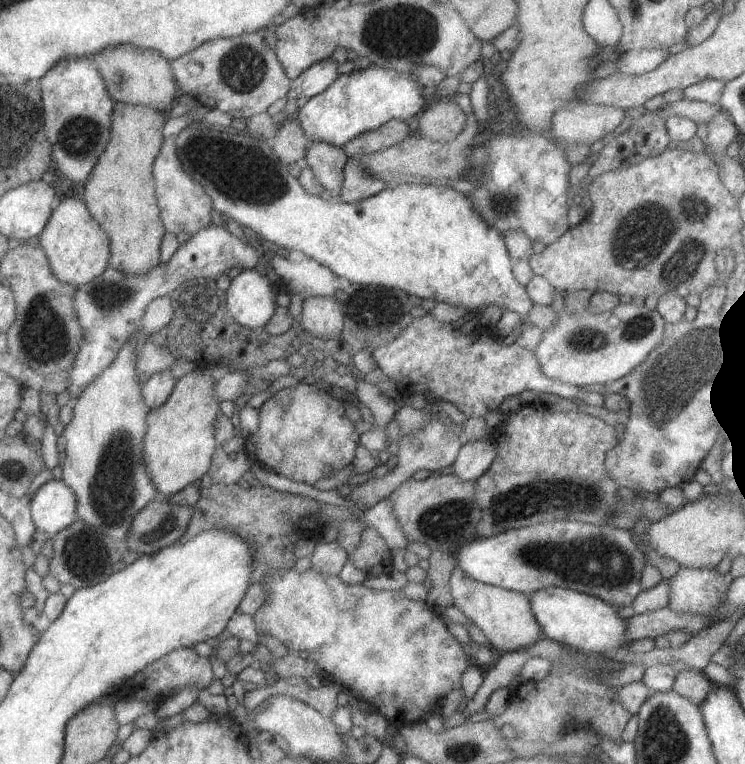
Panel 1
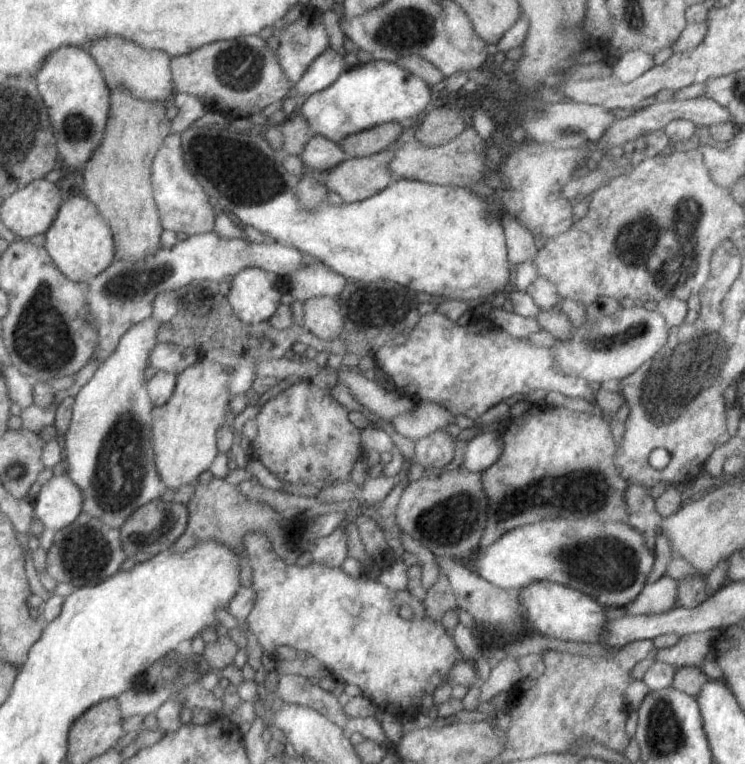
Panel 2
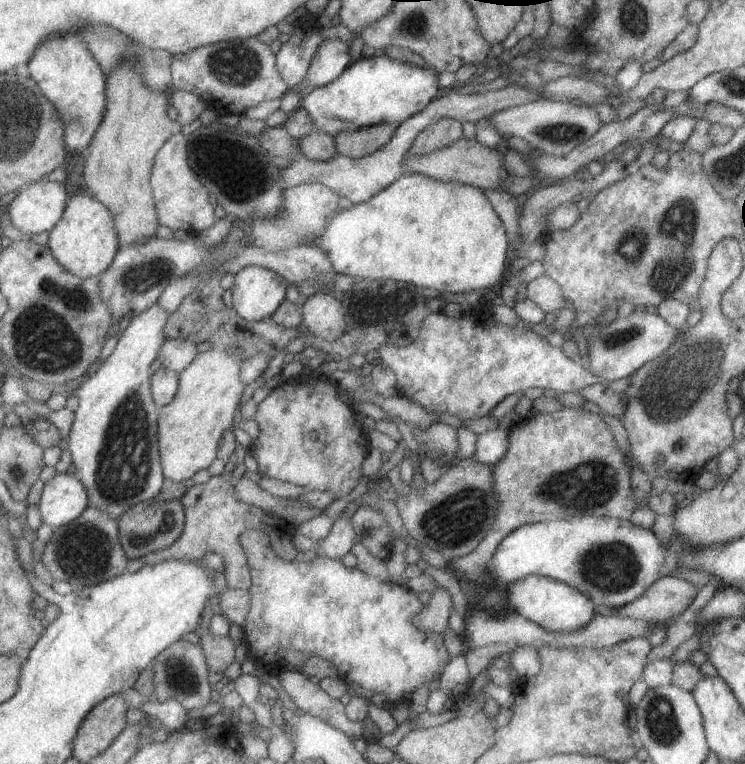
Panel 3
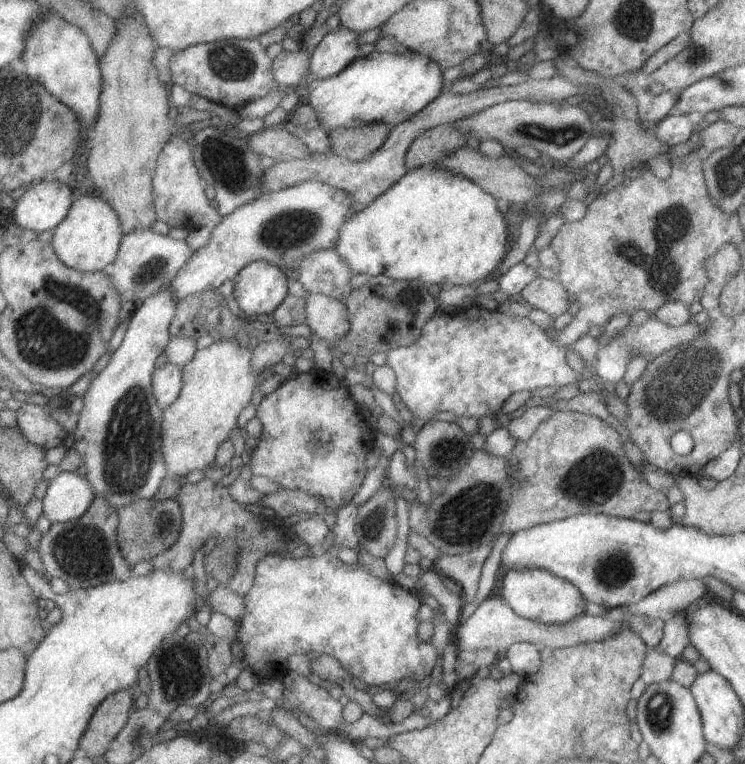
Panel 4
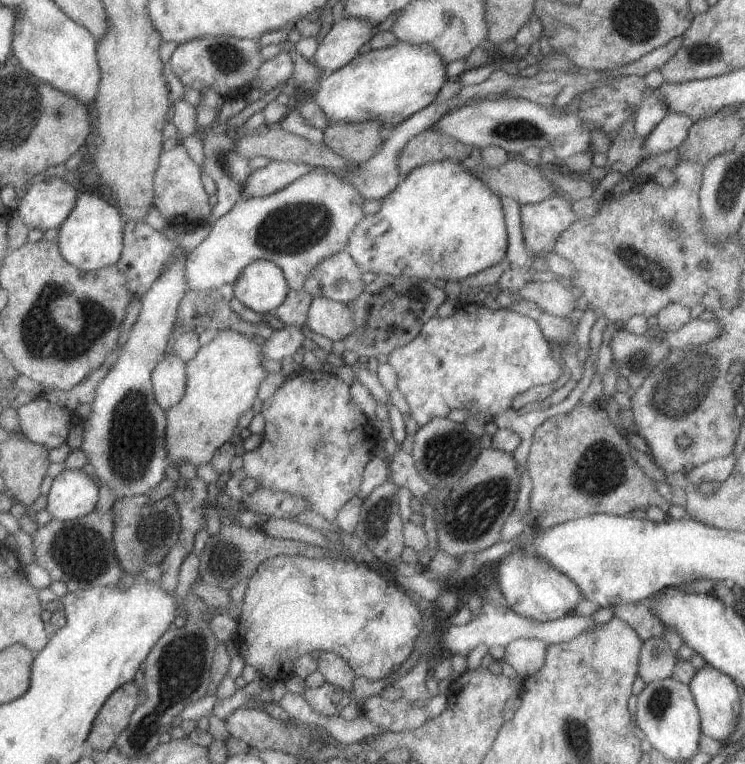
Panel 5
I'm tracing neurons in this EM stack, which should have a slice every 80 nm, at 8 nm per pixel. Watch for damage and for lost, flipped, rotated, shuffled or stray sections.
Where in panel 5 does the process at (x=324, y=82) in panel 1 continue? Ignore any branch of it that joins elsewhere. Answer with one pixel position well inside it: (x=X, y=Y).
(x=340, y=45)

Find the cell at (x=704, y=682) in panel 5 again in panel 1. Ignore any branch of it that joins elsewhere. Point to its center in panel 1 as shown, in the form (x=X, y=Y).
(x=736, y=745)

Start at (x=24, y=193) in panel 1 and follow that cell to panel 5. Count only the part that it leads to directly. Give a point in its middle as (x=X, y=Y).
(x=48, y=204)

